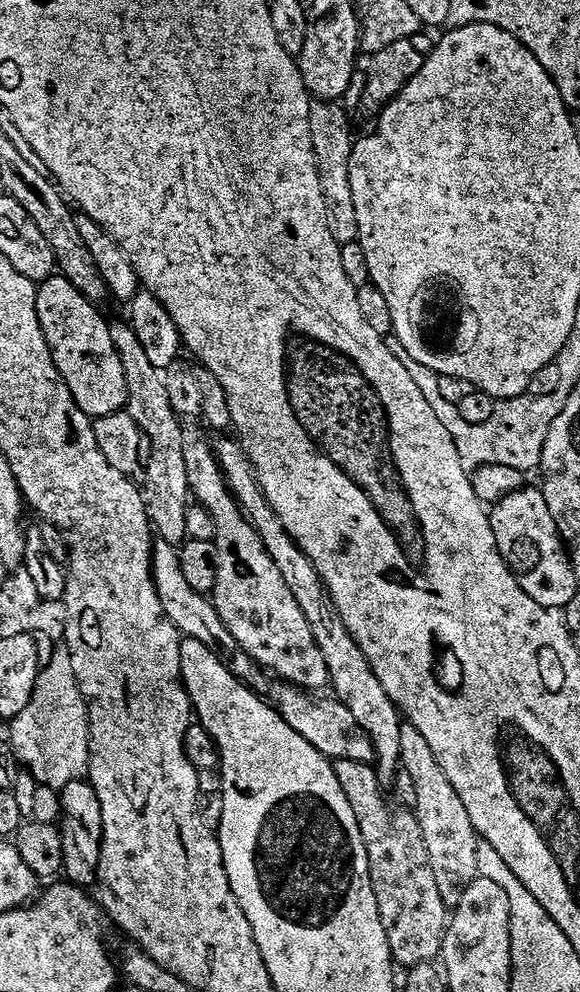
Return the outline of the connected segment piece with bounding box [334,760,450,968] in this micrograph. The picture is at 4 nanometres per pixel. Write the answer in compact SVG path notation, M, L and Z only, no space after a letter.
M337 760L334 767L338 782L344 787L346 798L350 798L350 806L354 806L354 818L358 818L358 826L366 842L374 898L378 898L378 910L382 918L382 926L386 930L392 959L399 967L401 964L404 968L416 968L419 964L428 964L435 956L437 959L443 953L450 908L445 904L442 894L438 894L438 882L434 880L434 870L428 865L428 851L426 842L422 838L422 826L418 826L416 819L408 817L407 820L404 816L395 816L388 809L388 804L384 801L384 792L380 789L380 780L376 777L371 763L360 764L356 760Z

